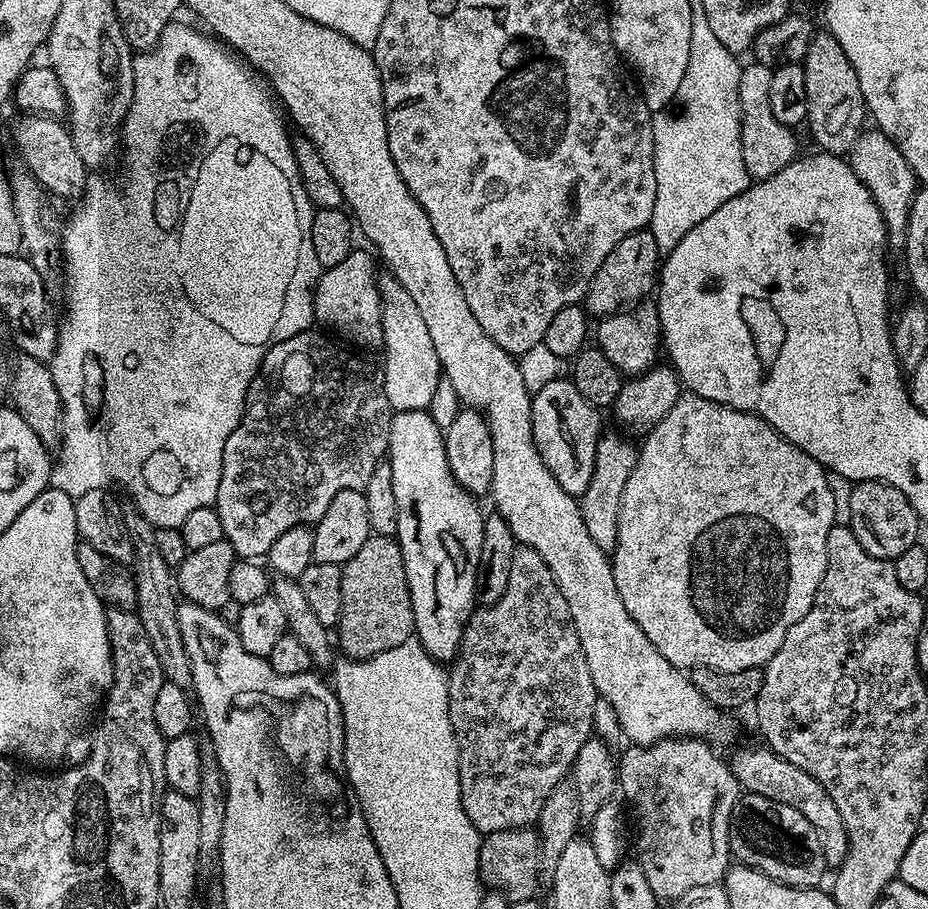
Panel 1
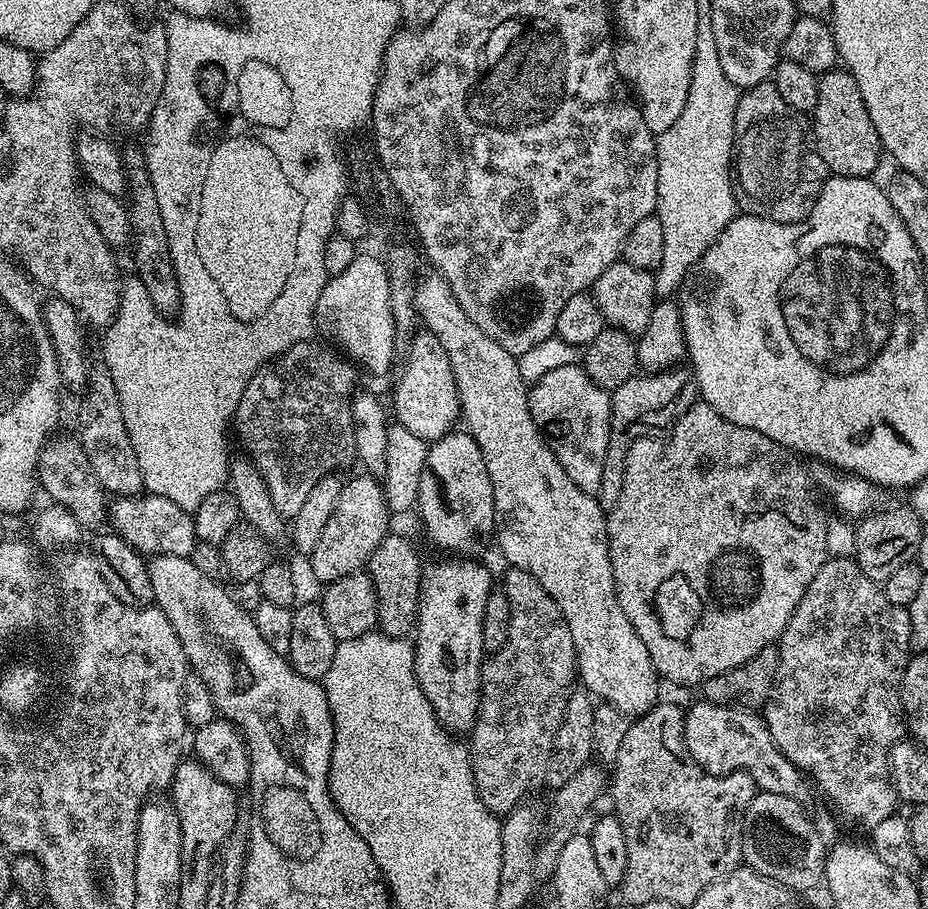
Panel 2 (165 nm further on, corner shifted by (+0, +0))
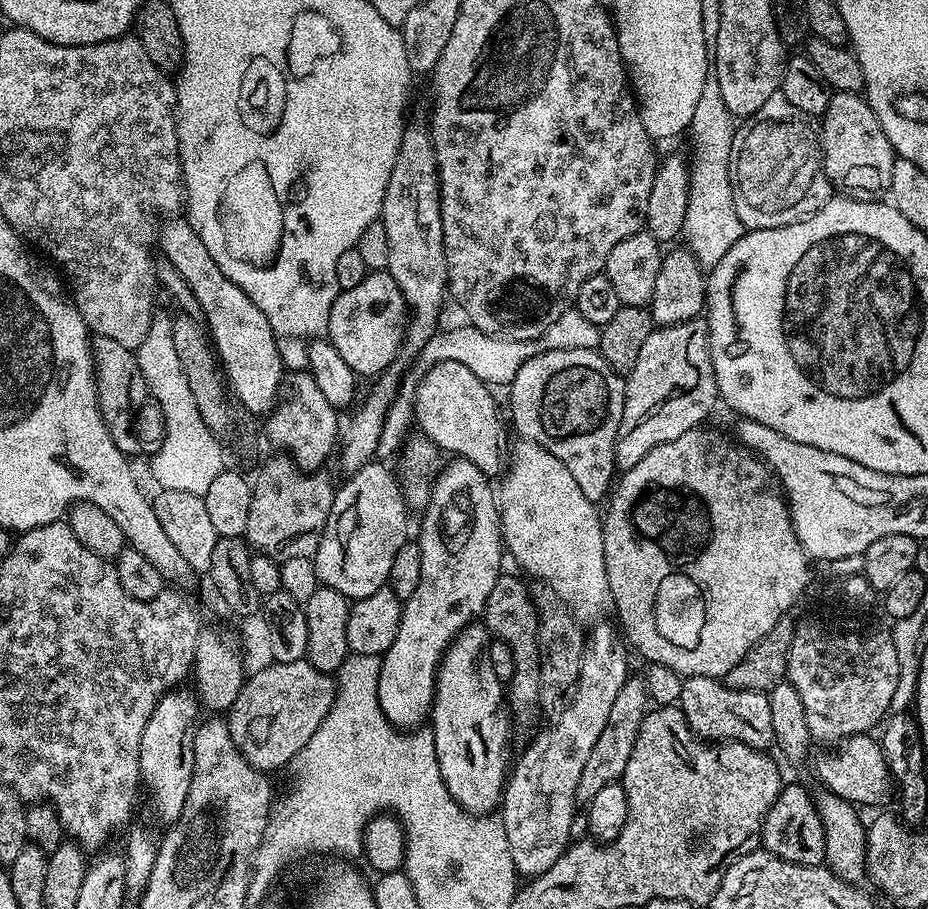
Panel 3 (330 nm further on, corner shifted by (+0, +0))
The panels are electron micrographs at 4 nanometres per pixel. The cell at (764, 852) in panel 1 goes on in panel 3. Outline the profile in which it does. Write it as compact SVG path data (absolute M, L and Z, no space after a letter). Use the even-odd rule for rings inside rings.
M785 783L774 806L770 806L766 814L760 831L760 843L763 851L791 864L821 867L825 863L826 834L822 830L822 818L816 809L813 793L808 793L800 784Z

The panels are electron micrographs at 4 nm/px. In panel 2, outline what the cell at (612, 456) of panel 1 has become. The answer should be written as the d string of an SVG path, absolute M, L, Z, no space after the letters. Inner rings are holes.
M687 367L667 368L664 372L637 374L630 382L622 382L612 397L612 421L610 422L610 442L606 450L606 466L602 466L602 486L598 493L600 505L611 510L622 494L624 463L628 457L628 447L643 436L651 436L667 429L680 419L680 415L690 410L698 400L696 377Z

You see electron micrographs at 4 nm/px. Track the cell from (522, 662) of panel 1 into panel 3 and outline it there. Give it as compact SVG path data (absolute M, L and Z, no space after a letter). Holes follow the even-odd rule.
M500 575L494 582L494 590L490 590L490 598L486 598L482 623L495 639L505 640L514 654L516 669L506 692L506 704L517 725L528 724L536 716L536 703L542 700L540 647L536 644L538 614L529 585L524 585L516 576Z

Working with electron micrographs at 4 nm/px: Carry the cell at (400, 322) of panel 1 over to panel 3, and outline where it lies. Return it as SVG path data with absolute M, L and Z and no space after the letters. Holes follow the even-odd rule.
M447 360L429 364L425 372L428 373L421 378L420 385L416 388L416 420L424 431L421 433L439 445L442 452L474 462L474 466L478 466L478 470L482 470L489 478L499 477L506 464L506 440L504 444L504 424L500 421L500 412L496 409L495 398L492 397L493 389L482 378L478 378L474 370L466 370L462 362Z

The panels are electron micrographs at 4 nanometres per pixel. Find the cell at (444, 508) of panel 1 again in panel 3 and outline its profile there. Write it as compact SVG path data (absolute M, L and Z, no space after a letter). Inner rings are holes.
M480 622L467 624L453 638L440 659L440 669L436 672L436 696L430 709L430 727L434 734L434 750L438 754L438 770L442 770L442 782L446 782L446 790L450 790L454 802L458 802L458 806L471 816L486 816L499 809L510 771L508 743L512 740L514 720L509 709L502 706L506 696L505 685L500 684L494 670L490 670L489 643L490 633Z

